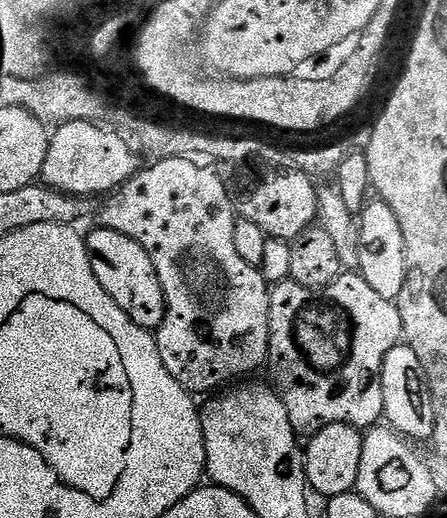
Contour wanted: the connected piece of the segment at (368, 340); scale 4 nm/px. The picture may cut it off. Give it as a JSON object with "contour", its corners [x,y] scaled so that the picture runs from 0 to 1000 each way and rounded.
{"contour":[[[772,523],[747,544],[738,544],[734,556],[711,556],[700,562],[696,556],[676,552],[667,544],[633,541],[626,548],[611,548],[604,556],[604,637],[600,639],[600,693],[595,712],[609,724],[606,747],[617,751],[631,776],[640,784],[640,799],[649,799],[649,822],[667,838],[696,838],[720,830],[740,819],[781,819],[808,830],[821,830],[852,817],[859,799],[859,770],[855,768],[855,707],[864,699],[864,683],[881,676],[881,668],[904,654],[904,631],[899,629],[899,606],[886,595],[884,585],[855,568],[843,568],[819,544],[812,533],[794,523]]]}

